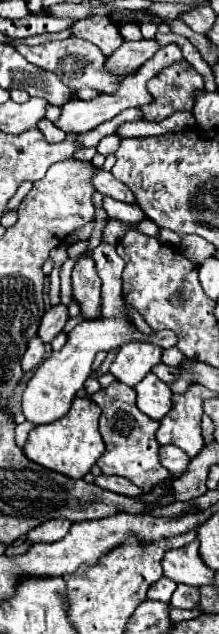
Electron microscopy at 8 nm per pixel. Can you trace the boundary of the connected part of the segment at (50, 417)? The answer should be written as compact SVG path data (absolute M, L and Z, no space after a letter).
M101 318L101 320L81 322L79 326L75 326L69 332L69 340L63 346L63 350L53 352L45 362L41 362L37 372L33 374L33 378L27 382L25 392L23 392L23 414L25 414L25 418L29 422L33 422L35 426L49 424L49 422L63 418L71 406L71 400L83 388L87 376L91 374L91 364L93 364L95 354L99 350L109 352L111 348L119 348L129 340L147 340L147 342L159 344L161 348L173 348L179 338L175 332L159 332L159 334L145 336L135 326L125 322L123 318Z

